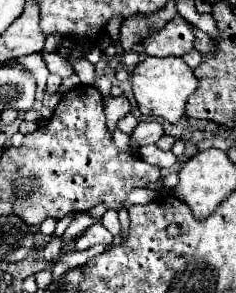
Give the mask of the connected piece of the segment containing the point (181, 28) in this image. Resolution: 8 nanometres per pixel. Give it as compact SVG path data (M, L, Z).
M175 16L165 28L151 32L143 38L145 54L149 56L183 56L195 50L195 36L193 26L183 18Z

